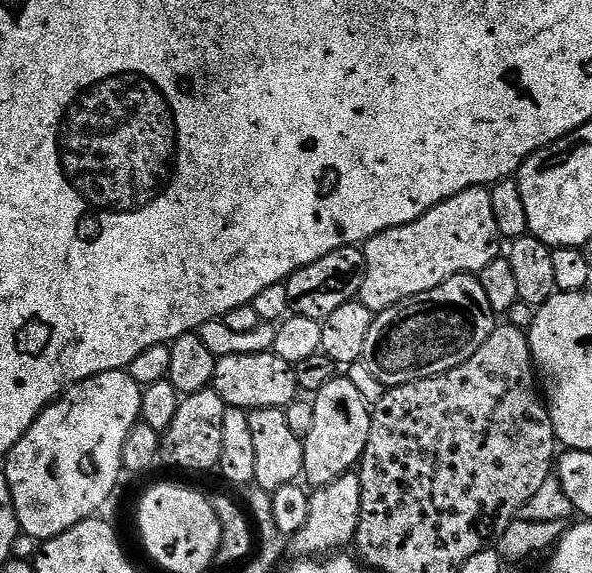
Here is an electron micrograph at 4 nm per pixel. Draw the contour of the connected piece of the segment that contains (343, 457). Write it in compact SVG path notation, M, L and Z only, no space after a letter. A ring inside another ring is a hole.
M341 375L327 382L314 396L315 422L313 430L304 442L304 480L309 480L313 487L325 486L341 475L348 474L365 455L370 441L370 430L373 427L372 410L357 386L353 385L348 376Z

